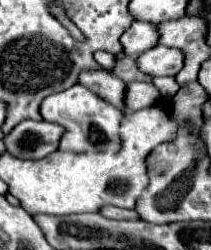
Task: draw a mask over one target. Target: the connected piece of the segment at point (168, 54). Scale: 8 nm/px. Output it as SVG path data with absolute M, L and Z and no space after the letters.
M154 46L136 58L136 66L140 72L148 76L176 76L182 68L182 56L174 48Z

